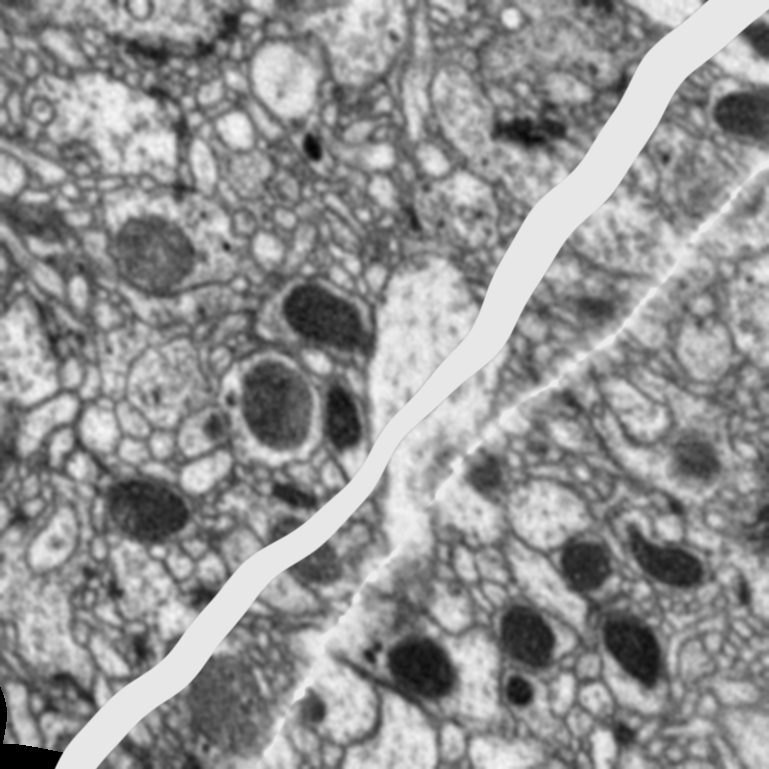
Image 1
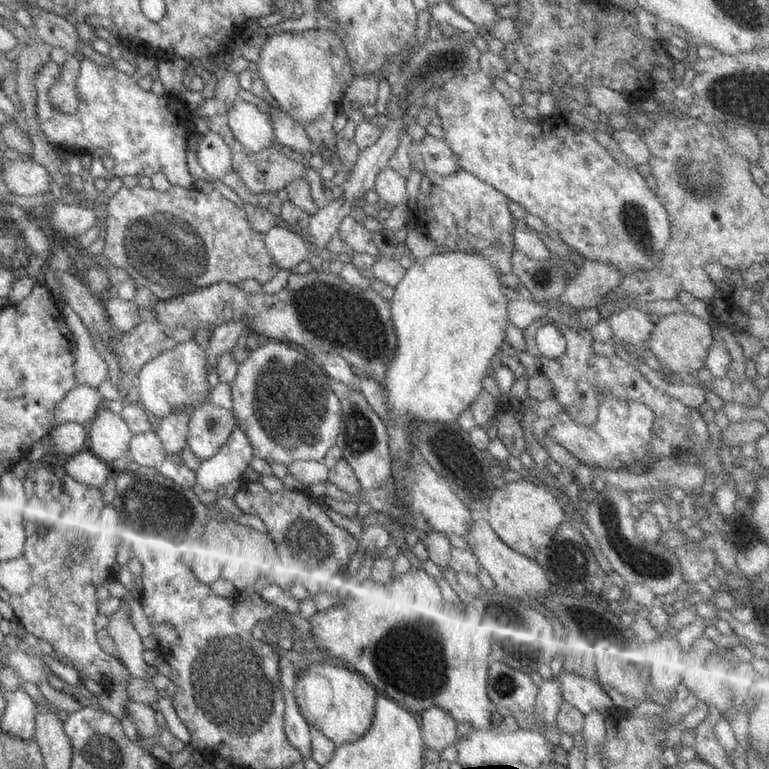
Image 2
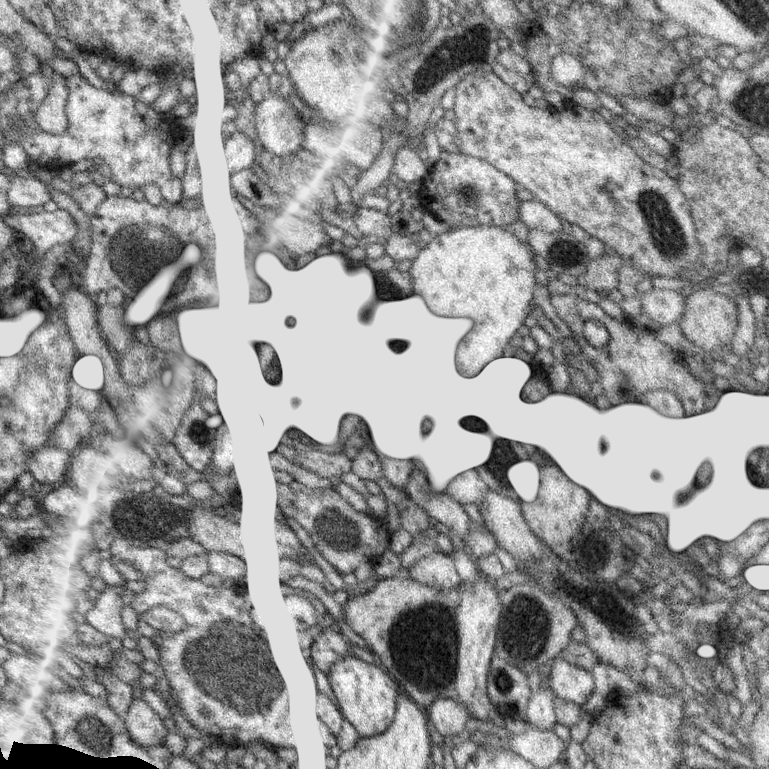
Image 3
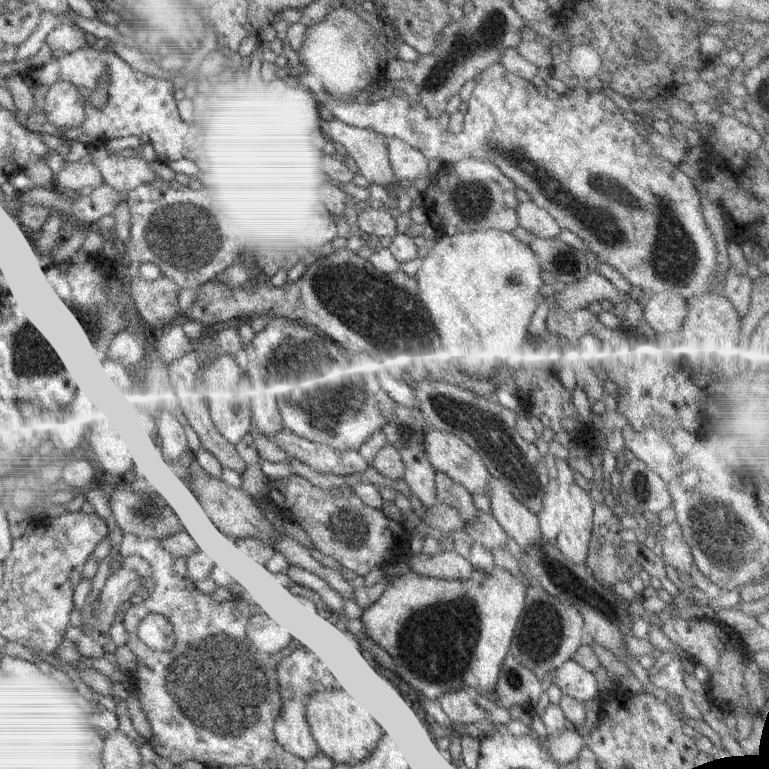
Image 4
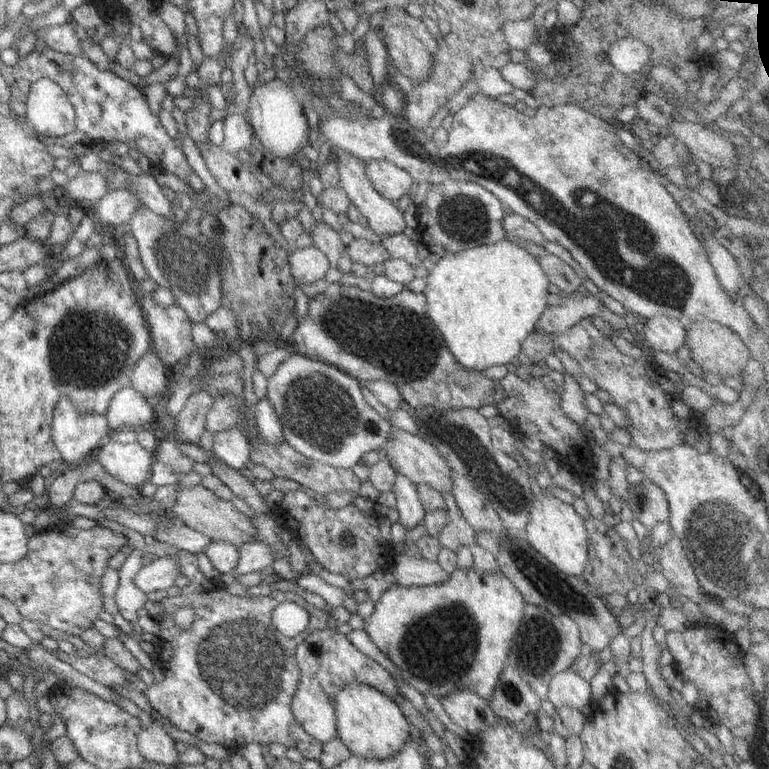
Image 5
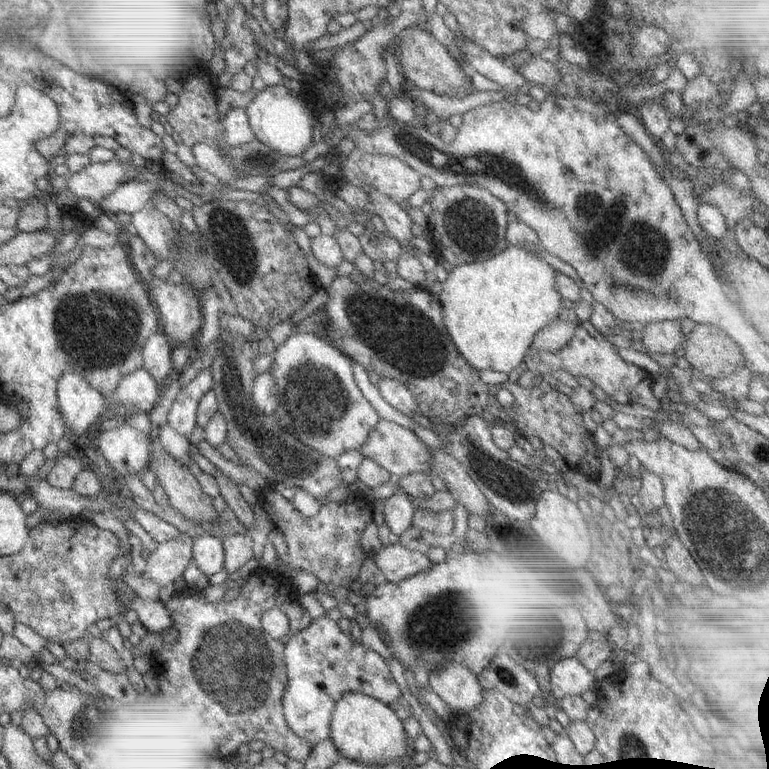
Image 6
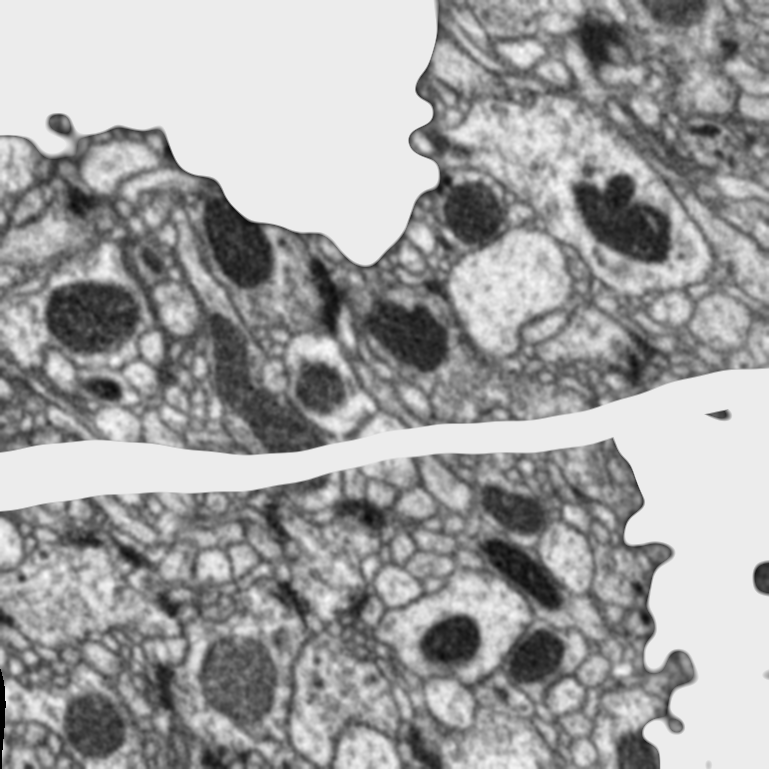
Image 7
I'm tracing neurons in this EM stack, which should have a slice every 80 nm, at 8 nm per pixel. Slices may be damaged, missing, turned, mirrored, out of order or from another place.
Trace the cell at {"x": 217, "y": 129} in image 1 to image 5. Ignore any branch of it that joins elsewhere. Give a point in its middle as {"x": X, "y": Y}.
{"x": 280, "y": 124}

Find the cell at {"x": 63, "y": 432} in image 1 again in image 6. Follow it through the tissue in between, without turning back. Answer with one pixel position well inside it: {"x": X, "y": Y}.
{"x": 79, "y": 408}

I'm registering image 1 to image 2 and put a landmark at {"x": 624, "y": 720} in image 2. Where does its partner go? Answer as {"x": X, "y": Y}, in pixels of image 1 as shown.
{"x": 630, "y": 718}

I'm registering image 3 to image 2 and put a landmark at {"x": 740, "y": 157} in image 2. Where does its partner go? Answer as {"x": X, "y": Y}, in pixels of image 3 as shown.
{"x": 756, "y": 156}

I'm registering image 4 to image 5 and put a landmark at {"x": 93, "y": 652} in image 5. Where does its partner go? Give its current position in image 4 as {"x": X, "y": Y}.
{"x": 61, "y": 667}

